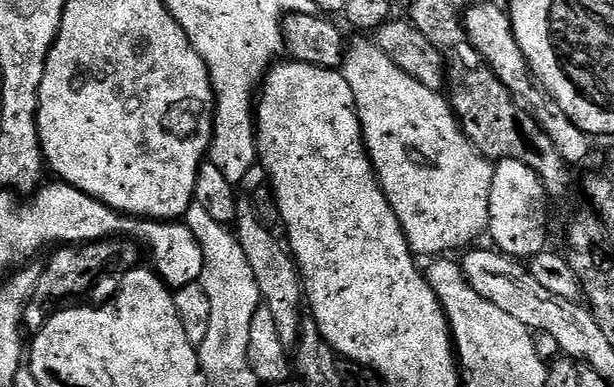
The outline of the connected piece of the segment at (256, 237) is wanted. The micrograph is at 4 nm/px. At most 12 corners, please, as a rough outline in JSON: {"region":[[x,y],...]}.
{"region":[[249,198],[236,234],[272,309],[280,341],[297,348],[302,274]]}

